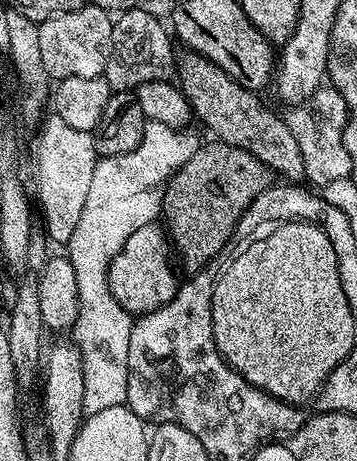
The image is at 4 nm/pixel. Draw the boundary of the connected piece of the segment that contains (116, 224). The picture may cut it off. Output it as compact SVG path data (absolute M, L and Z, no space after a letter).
M148 121L144 125L142 141L135 151L97 158L86 203L82 206L81 219L66 244L66 254L74 265L80 290L80 316L70 328L70 339L76 344L84 362L84 410L88 415L98 413L98 409L110 409L110 405L125 405L128 402L128 358L134 319L126 309L118 305L118 301L114 301L114 293L110 293L108 284L108 270L114 257L118 257L122 245L126 245L130 233L135 233L137 229L142 229L142 225L161 218L165 187L174 177L174 173L182 169L186 161L190 161L198 146L198 140L194 136L180 135L184 134L175 127Z

